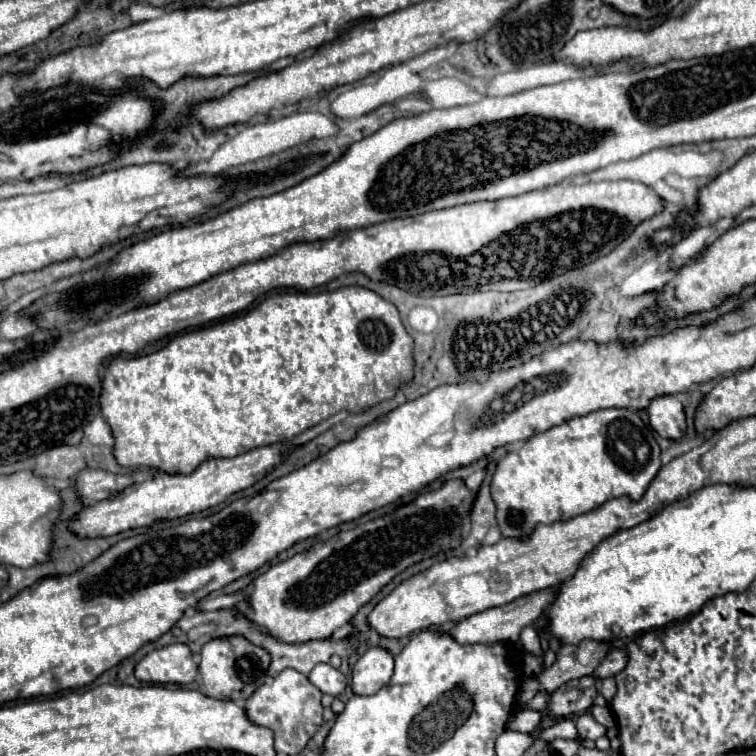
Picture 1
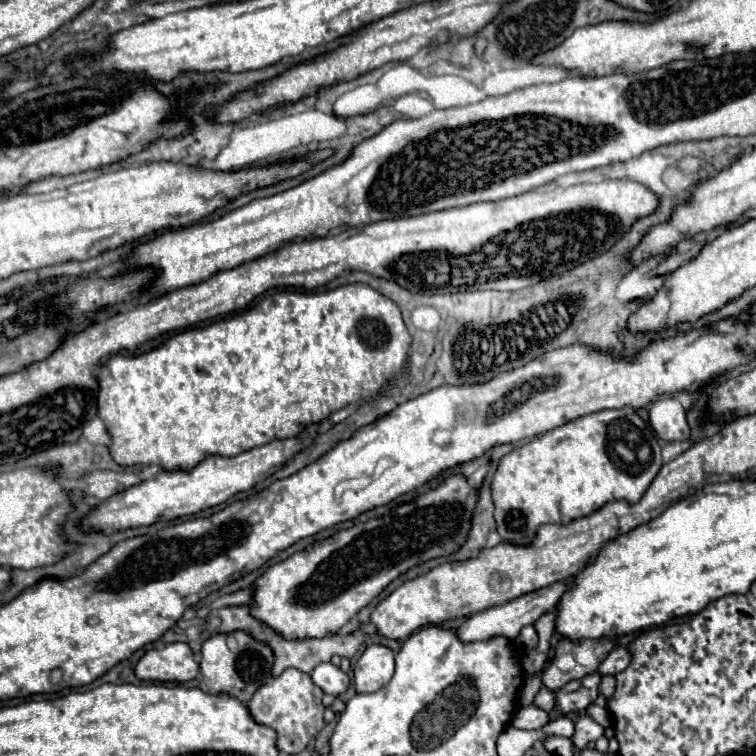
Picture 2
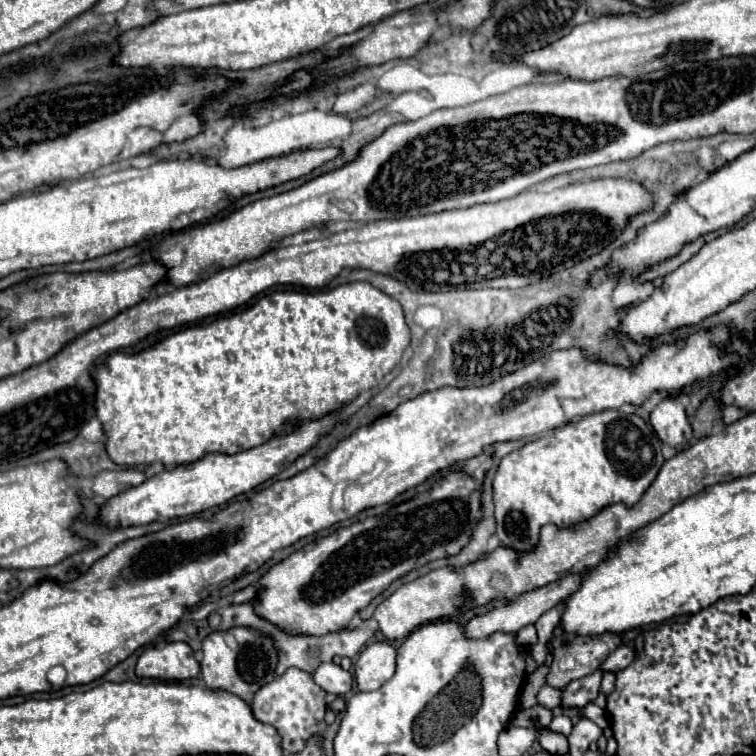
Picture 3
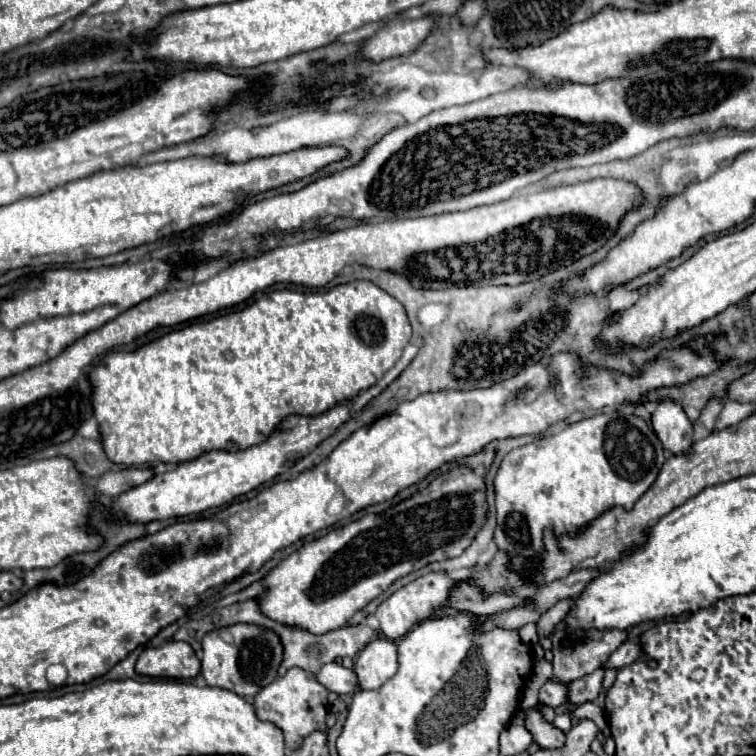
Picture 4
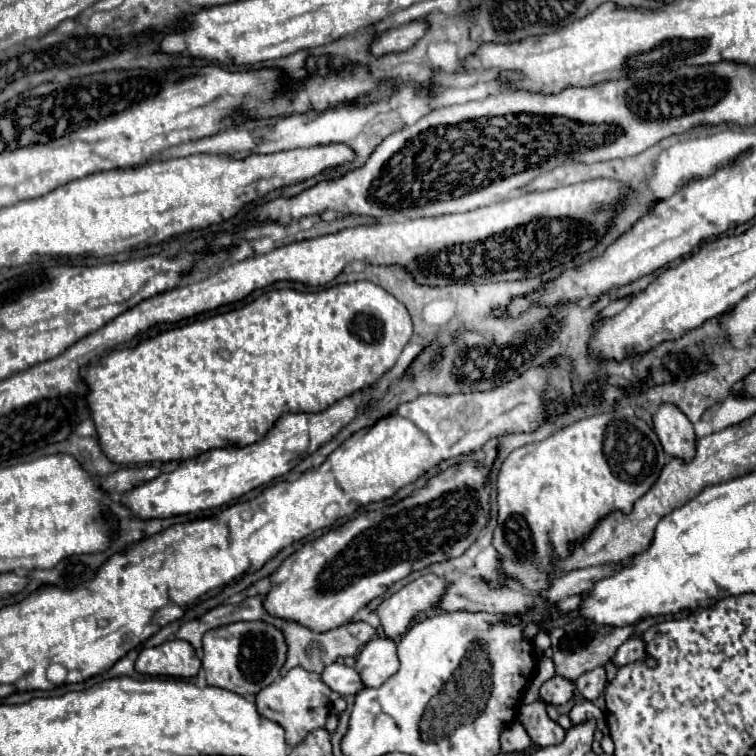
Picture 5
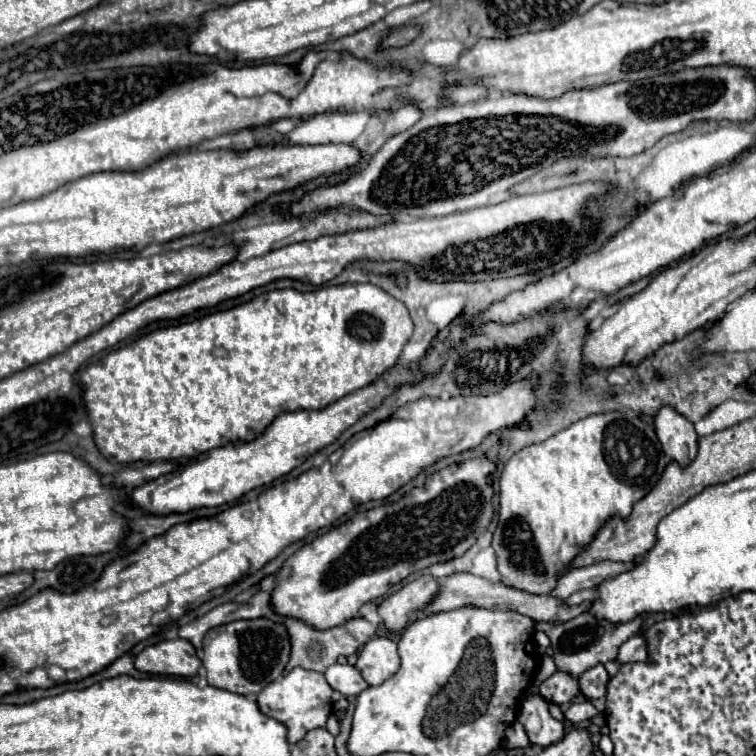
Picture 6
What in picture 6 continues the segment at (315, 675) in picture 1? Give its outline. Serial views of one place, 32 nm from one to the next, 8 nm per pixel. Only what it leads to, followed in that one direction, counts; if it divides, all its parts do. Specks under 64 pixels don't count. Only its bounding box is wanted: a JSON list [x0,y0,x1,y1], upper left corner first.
[324,664,370,698]

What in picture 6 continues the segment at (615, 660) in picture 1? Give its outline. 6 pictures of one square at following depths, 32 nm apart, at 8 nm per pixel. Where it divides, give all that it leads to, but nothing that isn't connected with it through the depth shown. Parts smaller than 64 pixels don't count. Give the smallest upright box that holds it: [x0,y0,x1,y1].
[618,634,648,664]

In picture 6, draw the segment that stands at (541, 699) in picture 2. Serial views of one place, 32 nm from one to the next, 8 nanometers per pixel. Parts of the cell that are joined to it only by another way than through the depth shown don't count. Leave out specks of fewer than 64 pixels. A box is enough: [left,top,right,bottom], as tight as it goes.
[540,672,580,704]

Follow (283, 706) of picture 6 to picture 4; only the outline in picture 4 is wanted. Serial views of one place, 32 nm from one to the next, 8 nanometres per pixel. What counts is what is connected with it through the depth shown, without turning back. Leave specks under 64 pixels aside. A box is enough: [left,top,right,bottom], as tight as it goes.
[254,668,328,750]

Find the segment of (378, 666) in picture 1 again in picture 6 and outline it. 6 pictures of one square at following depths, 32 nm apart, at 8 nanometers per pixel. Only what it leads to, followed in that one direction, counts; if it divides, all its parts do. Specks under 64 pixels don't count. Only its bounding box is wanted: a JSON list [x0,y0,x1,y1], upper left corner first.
[356,636,400,686]

